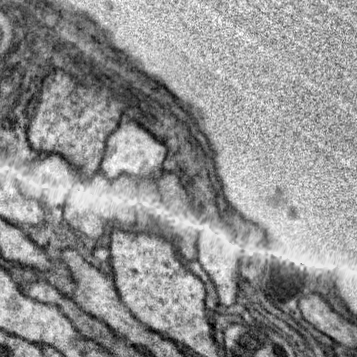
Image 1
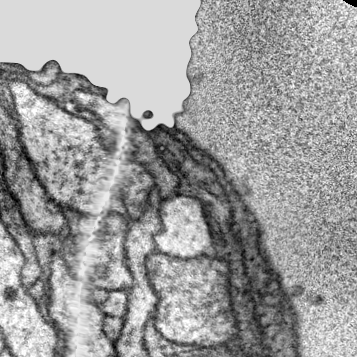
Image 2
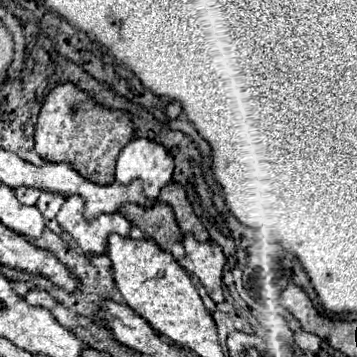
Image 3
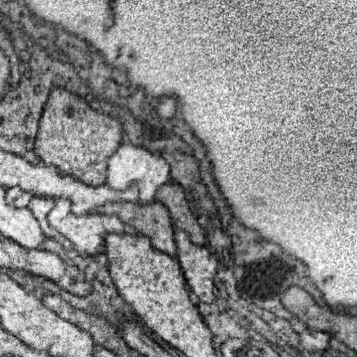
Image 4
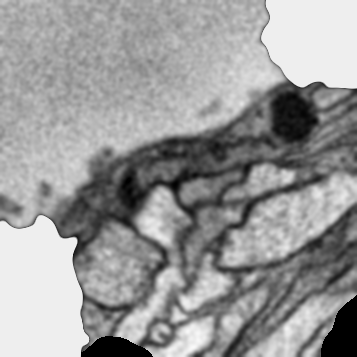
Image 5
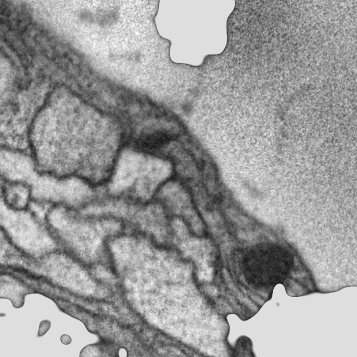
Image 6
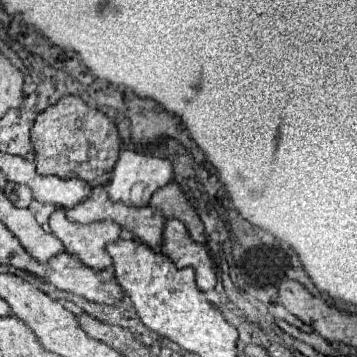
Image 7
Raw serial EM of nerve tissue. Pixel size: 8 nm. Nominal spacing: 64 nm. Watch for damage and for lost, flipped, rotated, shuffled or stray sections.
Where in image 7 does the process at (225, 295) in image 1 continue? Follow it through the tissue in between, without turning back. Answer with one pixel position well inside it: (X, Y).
(177, 244)

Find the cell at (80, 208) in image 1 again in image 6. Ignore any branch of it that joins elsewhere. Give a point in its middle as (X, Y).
(85, 239)

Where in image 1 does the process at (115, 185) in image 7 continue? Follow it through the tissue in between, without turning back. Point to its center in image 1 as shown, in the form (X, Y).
(133, 150)

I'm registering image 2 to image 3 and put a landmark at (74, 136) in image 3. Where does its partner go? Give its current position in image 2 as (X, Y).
(184, 306)

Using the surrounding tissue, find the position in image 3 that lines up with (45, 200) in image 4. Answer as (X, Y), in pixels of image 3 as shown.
(53, 200)

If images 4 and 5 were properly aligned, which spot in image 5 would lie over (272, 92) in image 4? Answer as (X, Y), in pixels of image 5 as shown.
(120, 69)

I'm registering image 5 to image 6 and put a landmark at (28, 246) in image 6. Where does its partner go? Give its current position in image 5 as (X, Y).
(209, 338)

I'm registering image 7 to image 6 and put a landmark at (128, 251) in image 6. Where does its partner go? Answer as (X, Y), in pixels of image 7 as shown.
(127, 254)

